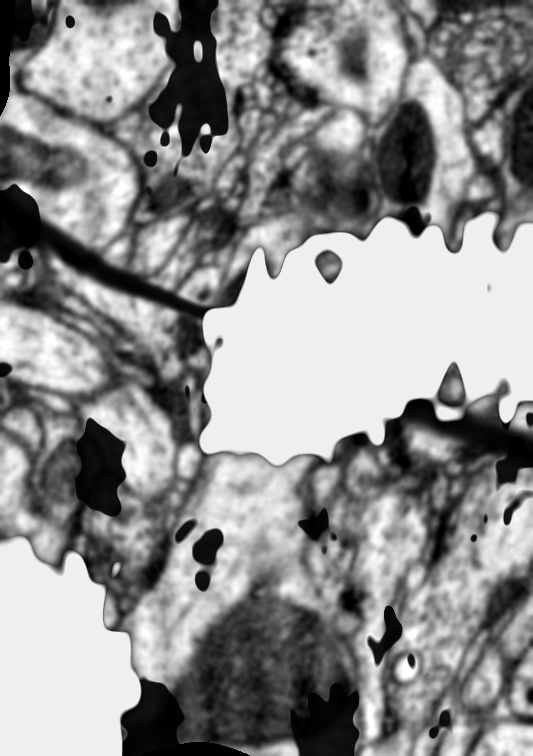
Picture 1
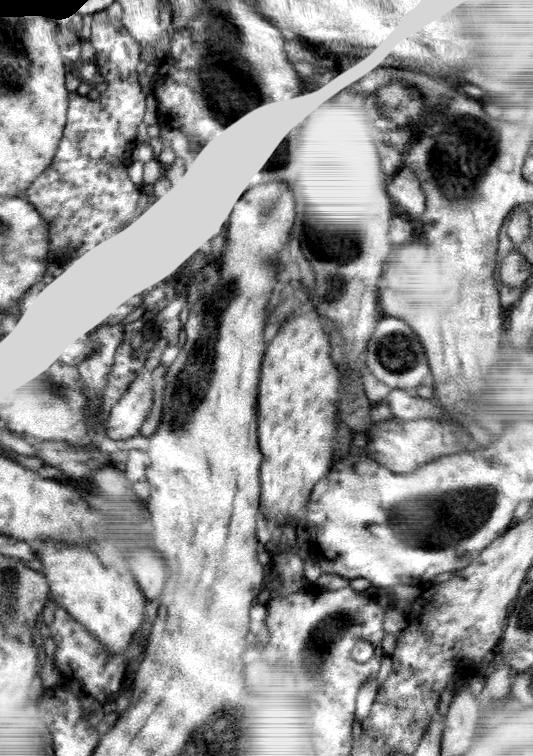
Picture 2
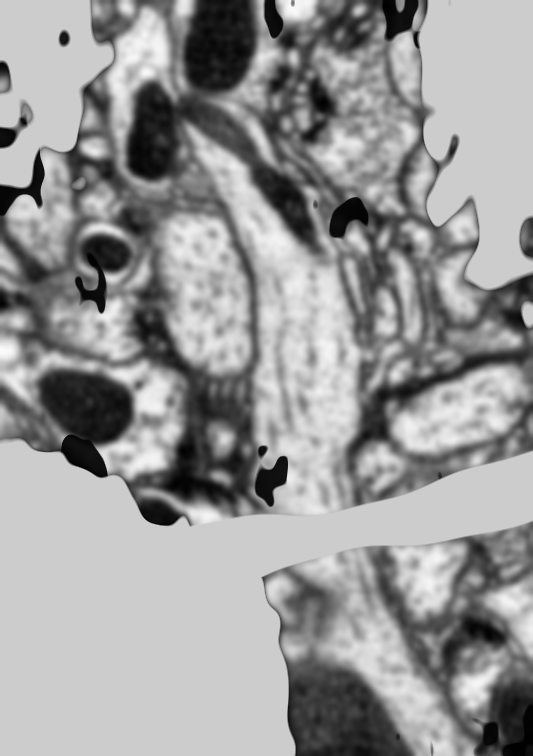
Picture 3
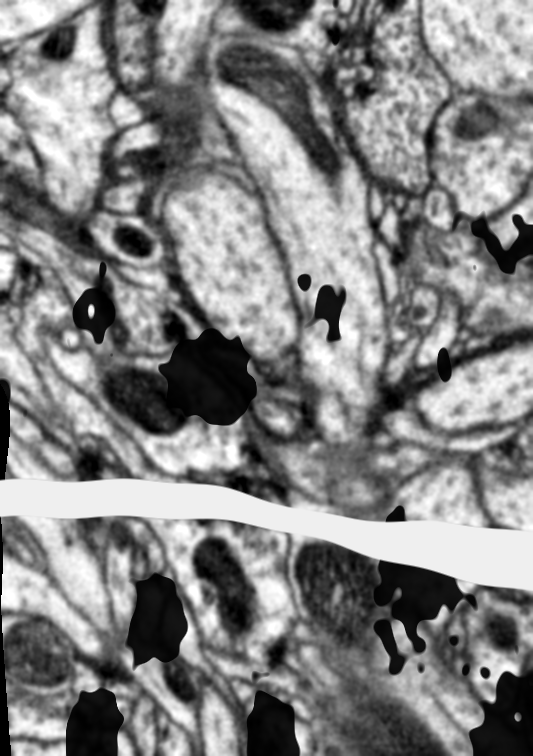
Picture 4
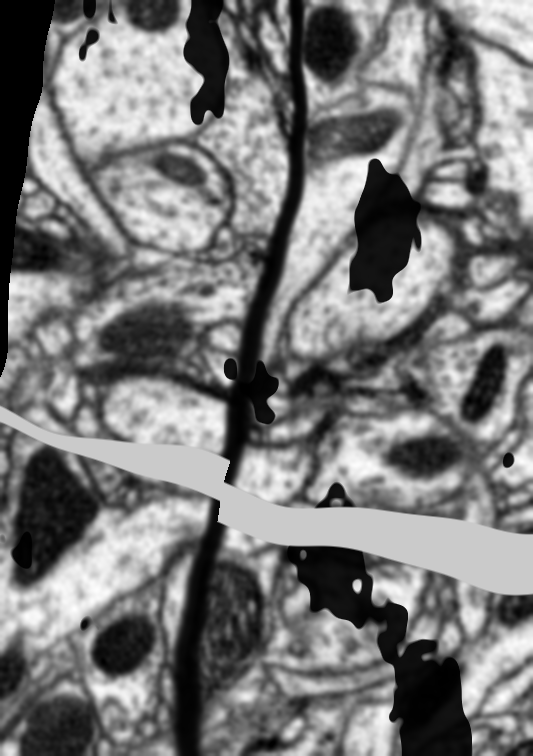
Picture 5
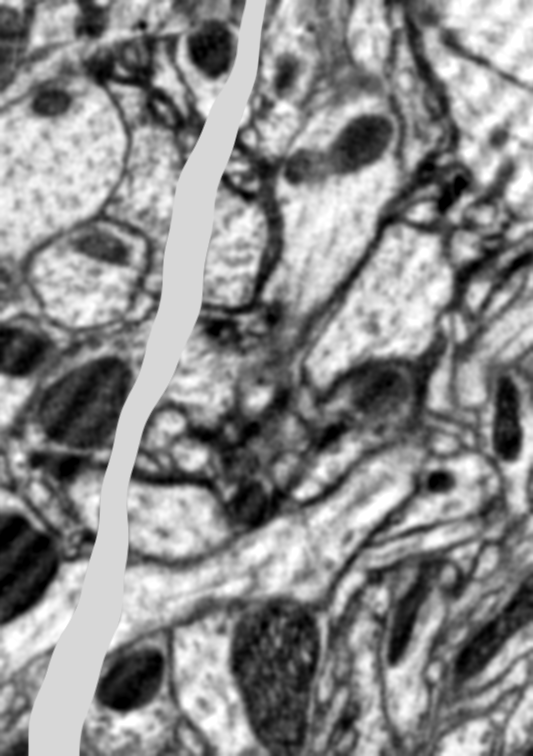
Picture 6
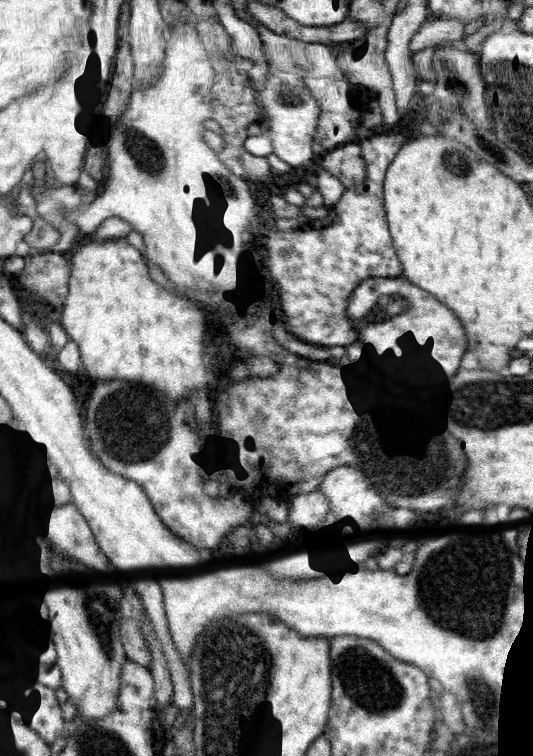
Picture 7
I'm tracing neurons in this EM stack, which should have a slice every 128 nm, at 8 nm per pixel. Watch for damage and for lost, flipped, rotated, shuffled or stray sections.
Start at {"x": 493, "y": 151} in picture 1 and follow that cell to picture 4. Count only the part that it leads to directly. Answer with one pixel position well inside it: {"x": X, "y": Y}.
{"x": 126, "y": 113}

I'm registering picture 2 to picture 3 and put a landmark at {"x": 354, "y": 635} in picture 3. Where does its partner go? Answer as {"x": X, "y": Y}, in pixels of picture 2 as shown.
{"x": 188, "y": 702}

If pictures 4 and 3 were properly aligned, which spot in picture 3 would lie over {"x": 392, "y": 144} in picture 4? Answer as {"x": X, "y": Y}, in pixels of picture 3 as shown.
{"x": 349, "y": 177}

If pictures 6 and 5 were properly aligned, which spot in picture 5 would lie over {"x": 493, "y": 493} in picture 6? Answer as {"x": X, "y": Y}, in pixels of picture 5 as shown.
{"x": 451, "y": 465}

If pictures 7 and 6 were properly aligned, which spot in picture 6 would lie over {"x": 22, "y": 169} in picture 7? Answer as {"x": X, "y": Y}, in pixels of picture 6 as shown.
{"x": 512, "y": 145}

